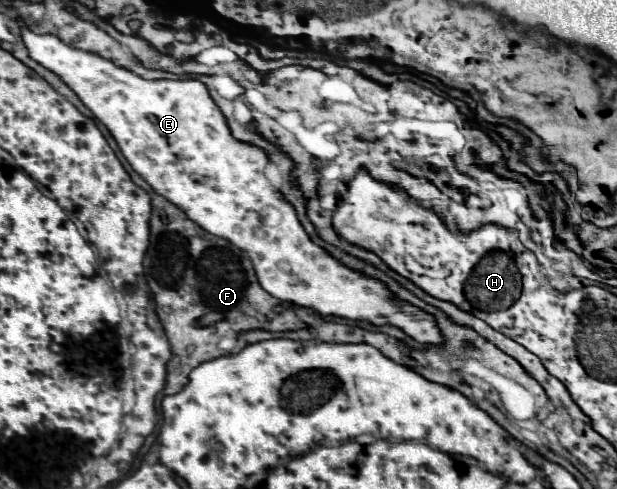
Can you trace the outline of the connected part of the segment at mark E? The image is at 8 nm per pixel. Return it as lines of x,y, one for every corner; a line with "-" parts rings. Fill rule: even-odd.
22,25
22,41
36,59
46,69
54,71
80,99
82,103
106,125
106,129
116,139
122,155
128,159
132,169
162,197
178,205
190,219
194,219
208,233
228,239
238,249
246,251
250,257
260,285
276,299
316,309
320,315
336,315
346,319
370,321
374,325
396,325
406,335
420,343
442,343
442,335
430,315
418,309
392,301
386,287
374,279
362,277
356,271
346,269
332,257
328,257
320,247
316,247
306,231
302,229
290,203
282,199
278,189
274,189
264,177
264,169
270,163
268,157
254,145
240,143
230,135
224,115
208,95
208,89
198,79
178,79
178,81
146,81
132,71
116,67
108,59
98,55
72,49
62,43
56,35
36,35
-
256,229
264,229
266,235
254,235

